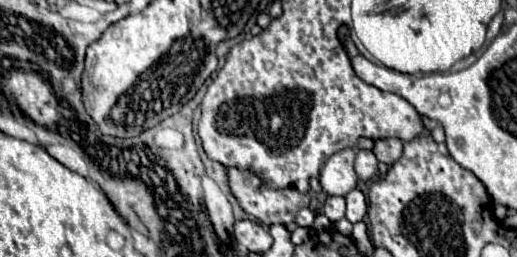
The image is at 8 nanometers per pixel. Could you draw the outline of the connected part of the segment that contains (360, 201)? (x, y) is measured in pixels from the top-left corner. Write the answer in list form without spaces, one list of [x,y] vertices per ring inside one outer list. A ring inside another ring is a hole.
[[[352,189],[346,195],[346,219],[350,223],[362,221],[366,217],[366,197],[360,189]]]

